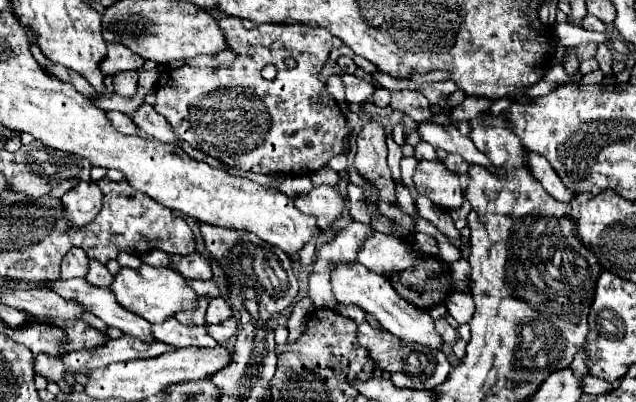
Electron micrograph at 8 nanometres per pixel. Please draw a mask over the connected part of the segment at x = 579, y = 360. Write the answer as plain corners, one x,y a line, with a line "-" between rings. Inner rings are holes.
586,347
584,349
580,349
576,355
574,355
574,361
570,363
570,369
572,369
572,373
574,373
574,377
578,379
578,383
582,385
582,379
588,375
588,351
586,351

